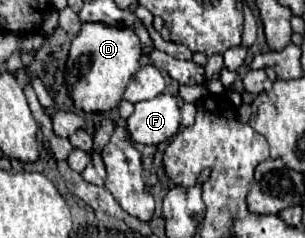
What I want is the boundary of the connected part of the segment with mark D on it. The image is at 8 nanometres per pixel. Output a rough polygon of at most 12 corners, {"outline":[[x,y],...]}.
{"outline":[[89,22],[71,42],[75,108],[109,112],[141,68],[133,28]]}

